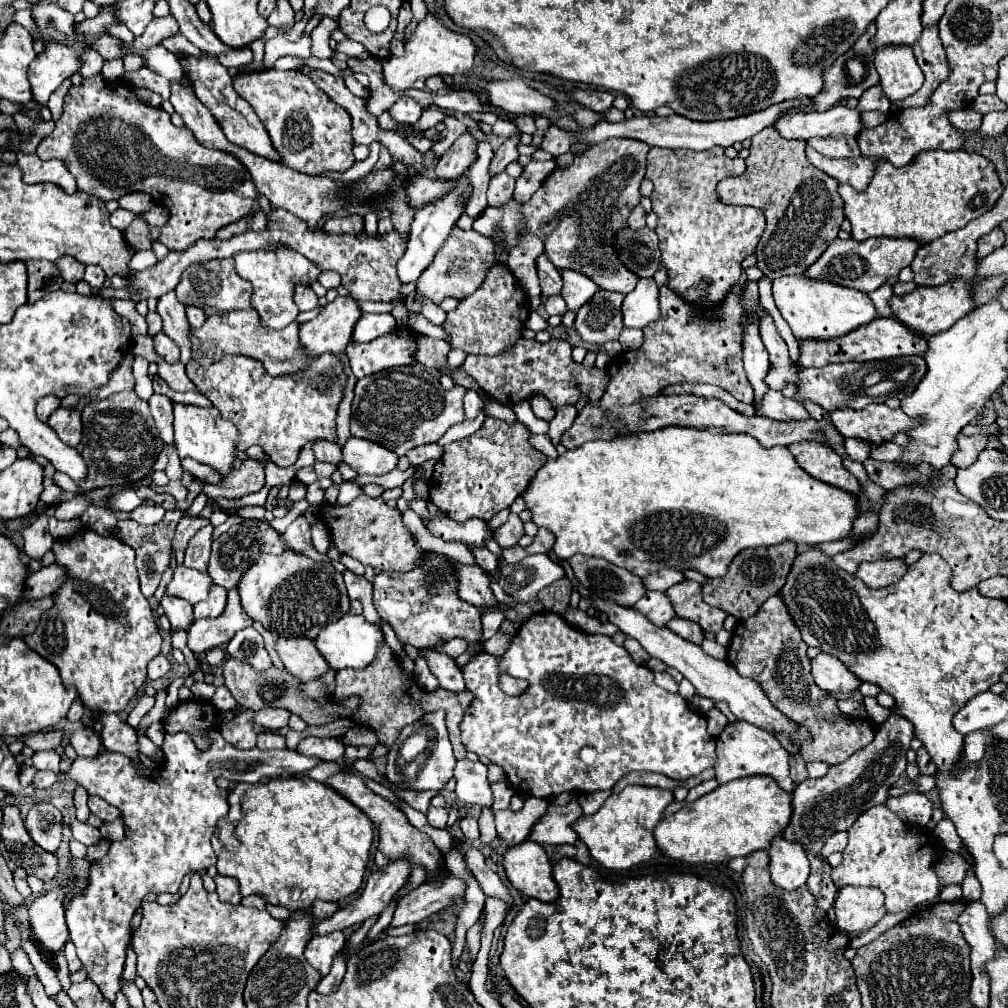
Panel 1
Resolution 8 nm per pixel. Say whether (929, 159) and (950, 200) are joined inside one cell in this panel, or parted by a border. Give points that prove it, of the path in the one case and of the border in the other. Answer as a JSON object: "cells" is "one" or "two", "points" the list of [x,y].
{"cells":"one","points":[[935,181]]}

